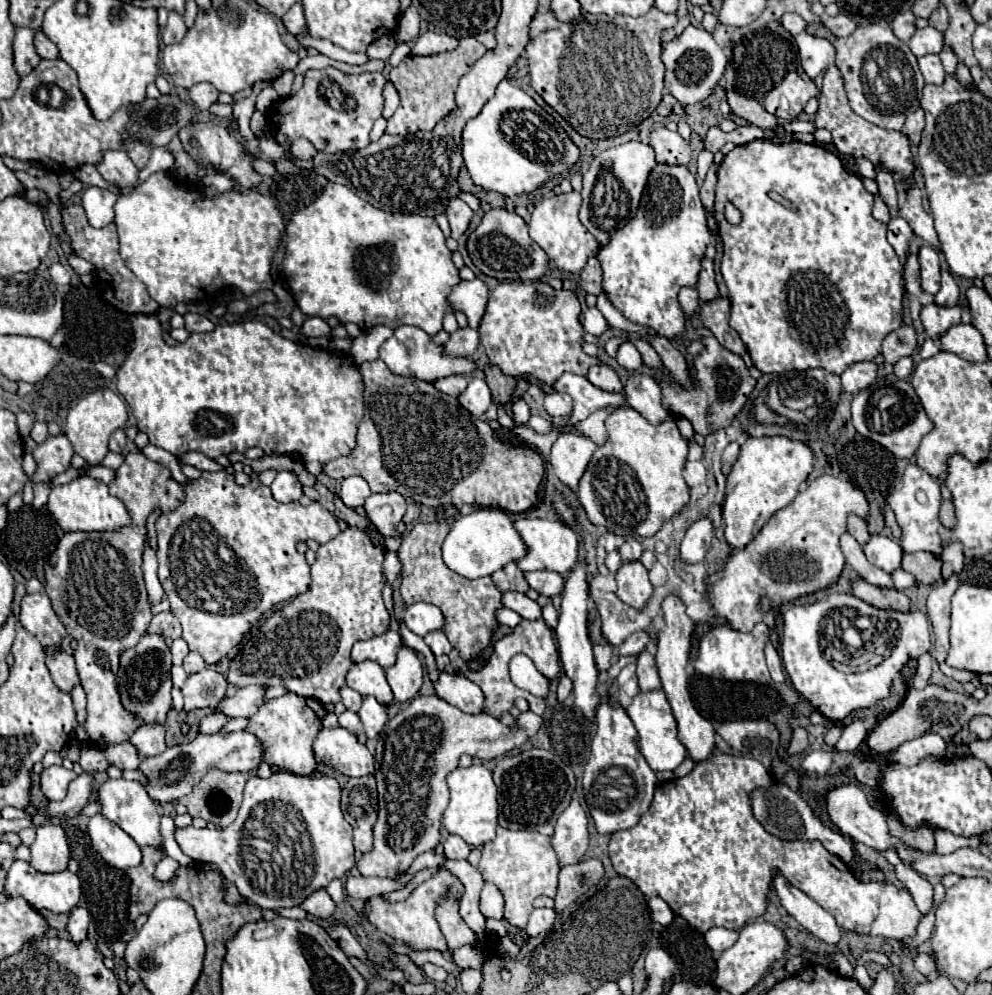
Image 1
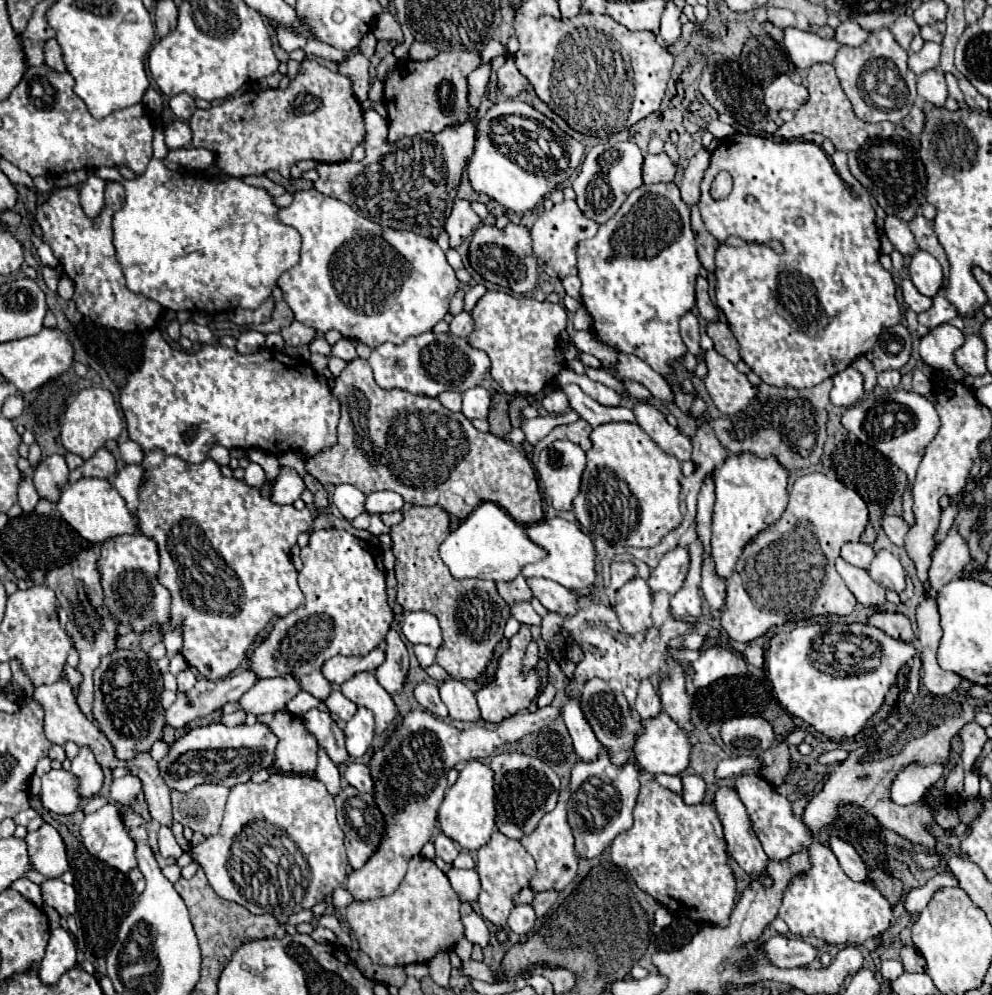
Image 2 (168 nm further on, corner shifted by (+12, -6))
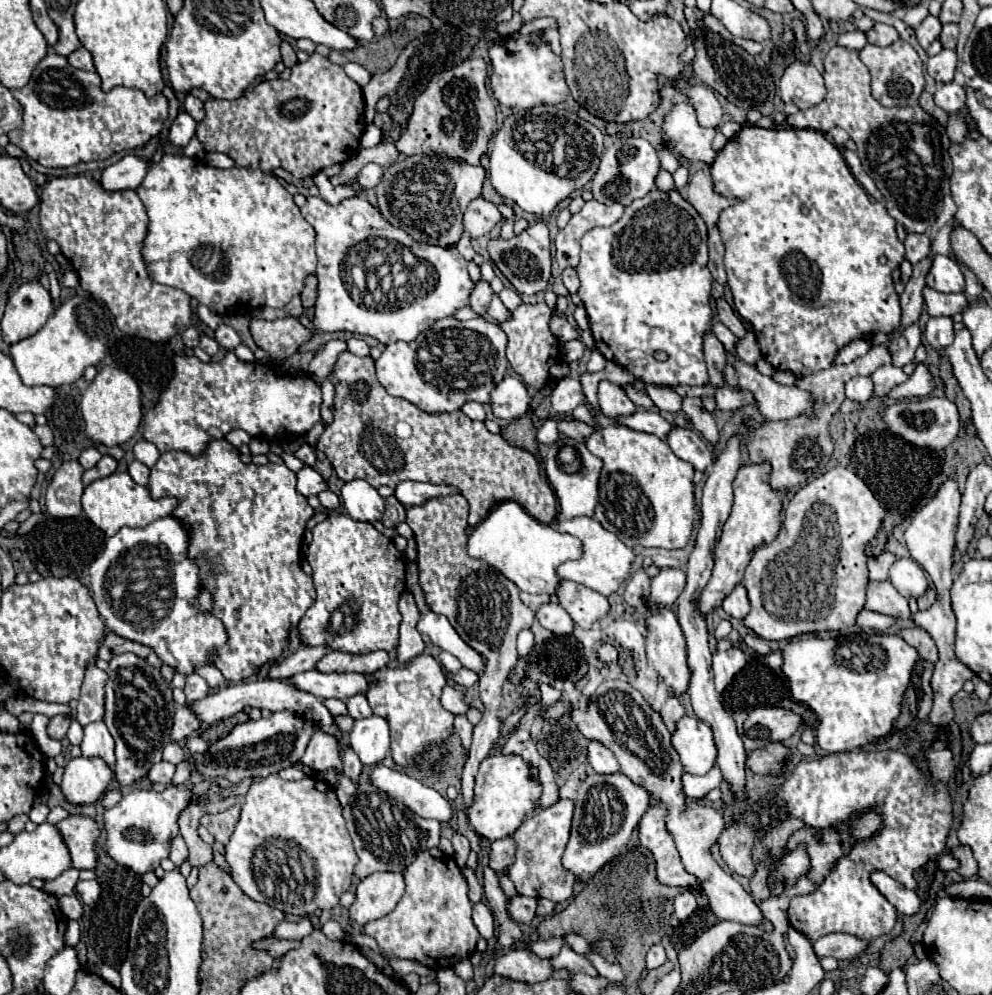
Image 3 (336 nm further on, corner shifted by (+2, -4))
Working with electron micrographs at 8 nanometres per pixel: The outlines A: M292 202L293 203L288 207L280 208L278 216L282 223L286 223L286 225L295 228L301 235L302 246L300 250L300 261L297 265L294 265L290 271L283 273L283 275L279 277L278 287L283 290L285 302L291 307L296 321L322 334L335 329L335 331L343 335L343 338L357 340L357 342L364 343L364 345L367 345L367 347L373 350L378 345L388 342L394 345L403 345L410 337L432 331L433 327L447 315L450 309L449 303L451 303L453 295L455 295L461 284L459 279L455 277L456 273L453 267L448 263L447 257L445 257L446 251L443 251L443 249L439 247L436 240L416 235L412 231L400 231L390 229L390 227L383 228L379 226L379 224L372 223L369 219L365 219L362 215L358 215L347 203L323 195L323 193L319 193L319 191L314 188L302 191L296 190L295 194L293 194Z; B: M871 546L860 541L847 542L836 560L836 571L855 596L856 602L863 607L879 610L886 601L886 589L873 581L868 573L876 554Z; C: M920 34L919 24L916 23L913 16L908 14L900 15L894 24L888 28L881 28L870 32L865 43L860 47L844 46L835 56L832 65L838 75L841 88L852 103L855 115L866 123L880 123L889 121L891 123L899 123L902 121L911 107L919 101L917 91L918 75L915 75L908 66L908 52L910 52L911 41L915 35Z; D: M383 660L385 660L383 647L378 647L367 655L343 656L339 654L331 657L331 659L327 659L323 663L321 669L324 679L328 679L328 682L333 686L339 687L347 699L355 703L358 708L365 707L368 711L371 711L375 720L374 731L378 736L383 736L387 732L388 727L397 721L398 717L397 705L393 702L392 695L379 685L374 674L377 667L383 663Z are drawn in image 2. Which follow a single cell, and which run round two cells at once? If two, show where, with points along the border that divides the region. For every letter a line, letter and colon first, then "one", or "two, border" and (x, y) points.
A: one
B: two, border (840, 557), (854, 566), (867, 570)
C: two, border (889, 27), (894, 38), (908, 51)
D: two, border (373, 672), (358, 672), (338, 686)

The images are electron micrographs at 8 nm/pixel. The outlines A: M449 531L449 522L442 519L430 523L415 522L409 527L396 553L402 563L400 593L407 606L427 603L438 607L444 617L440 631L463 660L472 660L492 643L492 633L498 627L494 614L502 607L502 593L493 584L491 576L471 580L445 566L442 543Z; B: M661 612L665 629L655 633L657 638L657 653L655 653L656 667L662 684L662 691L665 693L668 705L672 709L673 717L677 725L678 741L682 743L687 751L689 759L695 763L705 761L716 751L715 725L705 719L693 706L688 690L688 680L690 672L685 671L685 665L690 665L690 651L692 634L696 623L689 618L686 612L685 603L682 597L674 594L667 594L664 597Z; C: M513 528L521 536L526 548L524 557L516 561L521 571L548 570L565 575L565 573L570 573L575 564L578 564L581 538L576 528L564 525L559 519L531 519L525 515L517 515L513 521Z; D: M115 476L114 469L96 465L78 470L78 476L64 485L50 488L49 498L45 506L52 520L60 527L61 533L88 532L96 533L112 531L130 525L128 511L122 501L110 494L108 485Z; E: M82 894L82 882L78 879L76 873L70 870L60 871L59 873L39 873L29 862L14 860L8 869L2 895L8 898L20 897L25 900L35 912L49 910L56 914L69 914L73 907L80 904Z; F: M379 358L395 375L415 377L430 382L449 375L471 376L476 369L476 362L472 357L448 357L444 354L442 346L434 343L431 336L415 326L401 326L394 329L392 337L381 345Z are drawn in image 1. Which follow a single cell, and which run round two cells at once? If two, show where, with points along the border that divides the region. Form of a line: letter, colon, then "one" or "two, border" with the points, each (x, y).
A: one
B: one
C: one
D: two, border (78, 476), (88, 475), (96, 480), (101, 480), (107, 485)
E: one
F: one

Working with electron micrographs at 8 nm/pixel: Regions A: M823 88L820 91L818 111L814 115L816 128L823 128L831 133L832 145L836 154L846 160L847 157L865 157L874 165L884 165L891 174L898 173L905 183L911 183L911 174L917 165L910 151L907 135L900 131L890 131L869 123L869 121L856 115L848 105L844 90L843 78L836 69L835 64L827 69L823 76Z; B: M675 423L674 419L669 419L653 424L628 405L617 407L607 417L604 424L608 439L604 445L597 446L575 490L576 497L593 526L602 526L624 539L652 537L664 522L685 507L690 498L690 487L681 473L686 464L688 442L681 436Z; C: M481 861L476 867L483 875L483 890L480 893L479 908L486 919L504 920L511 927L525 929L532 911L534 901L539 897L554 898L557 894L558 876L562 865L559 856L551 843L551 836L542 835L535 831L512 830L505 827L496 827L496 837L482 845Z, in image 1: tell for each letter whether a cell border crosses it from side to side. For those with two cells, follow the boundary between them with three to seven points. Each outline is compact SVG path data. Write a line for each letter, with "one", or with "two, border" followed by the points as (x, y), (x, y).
A: one
B: one
C: two, border (486, 882), (490, 882), (502, 895), (504, 900), (504, 919)

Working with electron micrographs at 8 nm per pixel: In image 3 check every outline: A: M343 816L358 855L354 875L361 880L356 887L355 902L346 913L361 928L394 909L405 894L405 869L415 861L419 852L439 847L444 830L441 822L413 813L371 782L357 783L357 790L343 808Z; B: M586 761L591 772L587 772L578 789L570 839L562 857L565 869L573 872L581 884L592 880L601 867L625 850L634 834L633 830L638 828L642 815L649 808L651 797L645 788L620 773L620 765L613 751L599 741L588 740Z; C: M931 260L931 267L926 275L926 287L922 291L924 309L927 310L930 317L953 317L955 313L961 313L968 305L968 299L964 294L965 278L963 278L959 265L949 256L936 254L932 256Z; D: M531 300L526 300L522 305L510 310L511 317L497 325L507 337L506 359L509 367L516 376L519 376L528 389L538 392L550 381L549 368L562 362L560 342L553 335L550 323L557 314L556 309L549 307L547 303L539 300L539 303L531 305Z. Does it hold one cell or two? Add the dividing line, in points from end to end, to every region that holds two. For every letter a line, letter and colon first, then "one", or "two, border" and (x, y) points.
A: two, border (403, 872), (376, 871), (360, 879)
B: two, border (591, 771), (598, 773), (619, 772)
C: two, border (926, 287), (934, 288), (940, 292), (963, 292)
D: one

